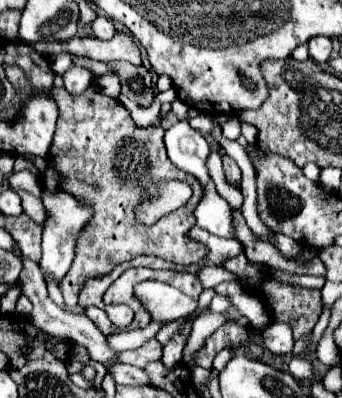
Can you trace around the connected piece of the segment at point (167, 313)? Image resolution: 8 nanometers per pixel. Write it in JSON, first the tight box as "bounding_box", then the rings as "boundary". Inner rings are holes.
{"bounding_box":[135,280,199,324],"boundary":[[[153,280],[137,284],[135,296],[149,310],[153,320],[161,324],[169,324],[183,316],[189,316],[199,306],[197,300],[189,298],[181,290],[175,290],[173,286],[167,286],[163,282],[153,282]]]}

